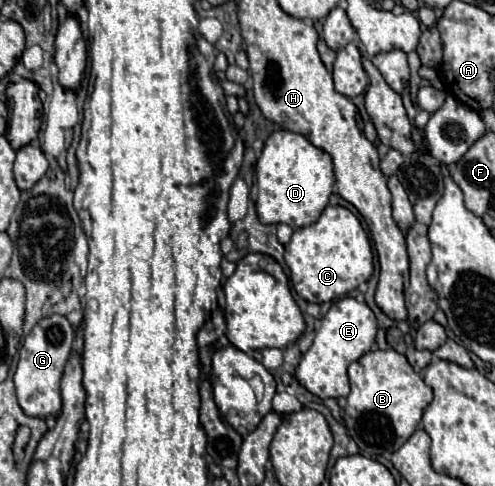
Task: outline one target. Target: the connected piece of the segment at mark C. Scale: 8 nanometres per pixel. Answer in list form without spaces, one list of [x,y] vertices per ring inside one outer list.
[[[327,205],[315,223],[295,229],[289,245],[285,245],[285,263],[291,271],[291,281],[297,295],[311,303],[339,299],[365,283],[373,273],[369,237],[359,219],[341,205]]]

